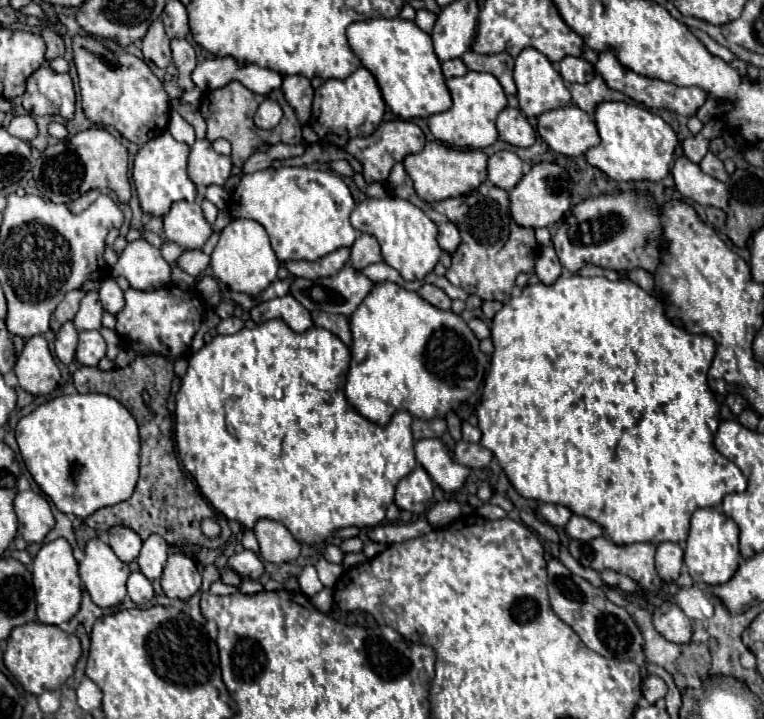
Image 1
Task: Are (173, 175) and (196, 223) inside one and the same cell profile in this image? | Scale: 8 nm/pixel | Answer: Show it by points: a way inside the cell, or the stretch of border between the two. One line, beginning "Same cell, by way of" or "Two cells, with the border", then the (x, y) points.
Two cells, with the border (163, 217), (169, 212), (171, 205), (173, 203), (176, 203), (177, 201), (187, 200), (188, 202), (195, 202), (199, 200)

